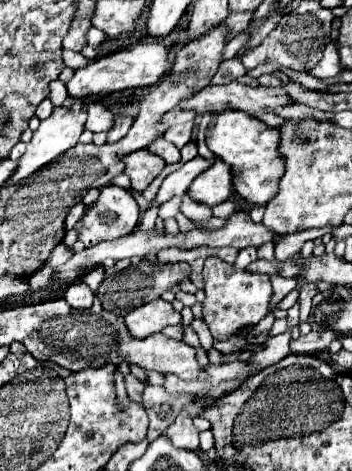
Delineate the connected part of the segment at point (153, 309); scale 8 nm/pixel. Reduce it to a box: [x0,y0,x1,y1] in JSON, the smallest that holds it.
[125,298,181,338]

